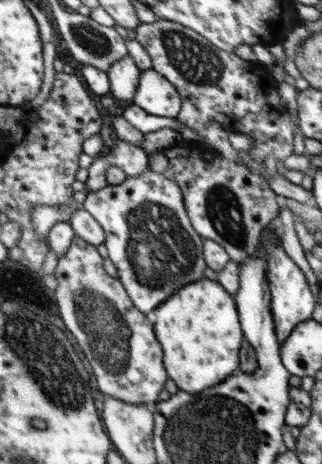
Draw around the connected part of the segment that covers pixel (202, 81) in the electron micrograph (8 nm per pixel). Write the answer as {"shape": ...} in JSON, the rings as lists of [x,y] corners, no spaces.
{"shape":[[[157,18],[153,23],[140,23],[135,31],[136,40],[151,56],[153,69],[170,81],[178,91],[182,104],[176,119],[178,122],[196,132],[202,132],[208,124],[216,123],[226,132],[234,131],[253,138],[254,148],[248,150],[248,155],[258,163],[264,163],[267,156],[282,163],[293,154],[297,118],[284,104],[278,91],[279,82],[272,77],[269,67],[260,62],[242,60],[237,54],[212,45],[207,38],[194,30],[164,19]]]}

